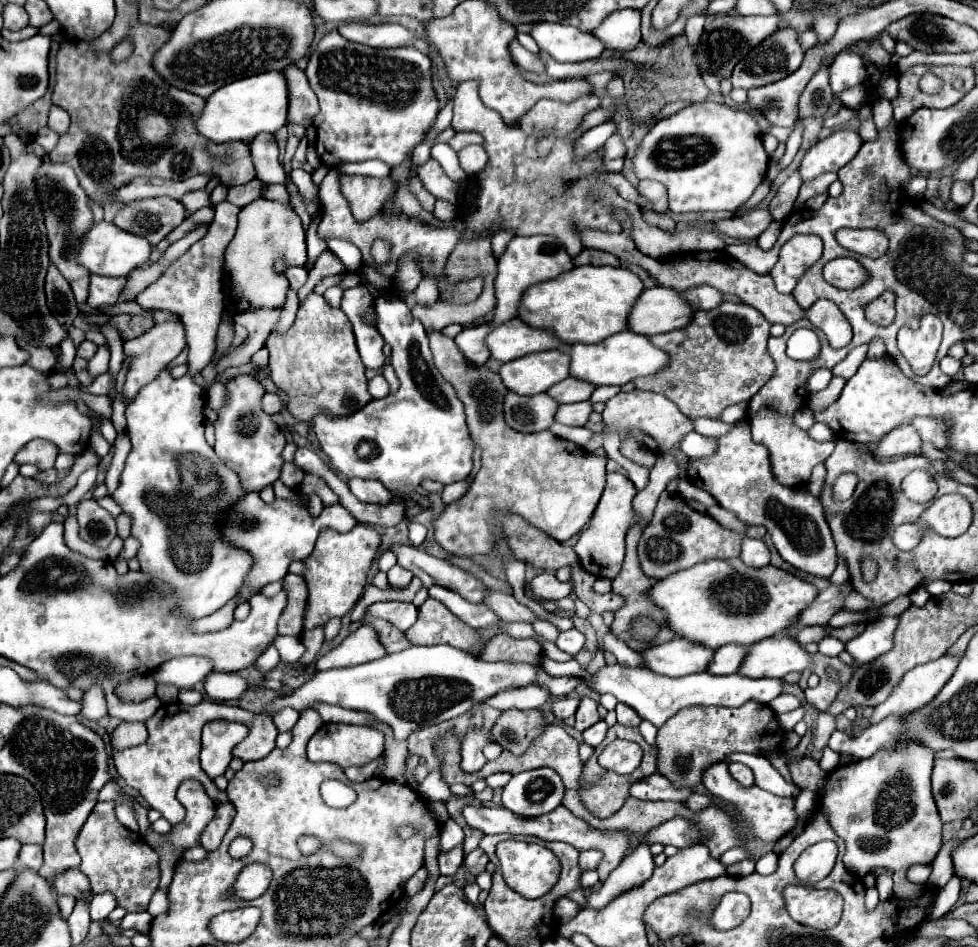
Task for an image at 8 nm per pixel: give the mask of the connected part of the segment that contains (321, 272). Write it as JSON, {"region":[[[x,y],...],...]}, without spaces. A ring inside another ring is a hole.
{"region":[[[324,251],[317,259],[314,268],[308,273],[308,279],[302,289],[298,289],[298,301],[302,303],[306,299],[306,295],[314,289],[315,285],[327,276],[342,274],[346,271],[343,263],[331,251]]]}

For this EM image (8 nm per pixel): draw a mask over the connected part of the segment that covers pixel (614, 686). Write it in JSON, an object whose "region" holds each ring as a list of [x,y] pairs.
{"region":[[[606,665],[594,675],[594,691],[612,693],[620,703],[630,705],[642,719],[662,727],[678,709],[690,705],[724,705],[740,707],[746,701],[756,701],[768,705],[774,697],[782,693],[784,681],[780,679],[748,679],[740,673],[716,677],[712,673],[696,673],[686,677],[666,677],[656,675],[648,669],[626,669],[622,665]]]}

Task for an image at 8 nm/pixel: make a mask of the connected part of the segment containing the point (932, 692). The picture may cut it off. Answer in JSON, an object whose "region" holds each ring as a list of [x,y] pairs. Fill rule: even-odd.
{"region":[[[944,655],[936,661],[910,669],[894,687],[892,695],[874,709],[870,723],[878,723],[888,715],[908,715],[930,703],[932,697],[936,697],[944,683],[952,677],[958,661],[960,657]]]}

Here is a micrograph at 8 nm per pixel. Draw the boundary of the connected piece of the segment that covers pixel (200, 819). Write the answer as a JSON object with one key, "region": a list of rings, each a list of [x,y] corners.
{"region":[[[184,781],[178,789],[176,797],[184,809],[186,819],[174,827],[174,831],[166,837],[176,849],[186,851],[194,845],[200,845],[200,833],[210,823],[216,813],[216,803],[204,793],[198,781]]]}

